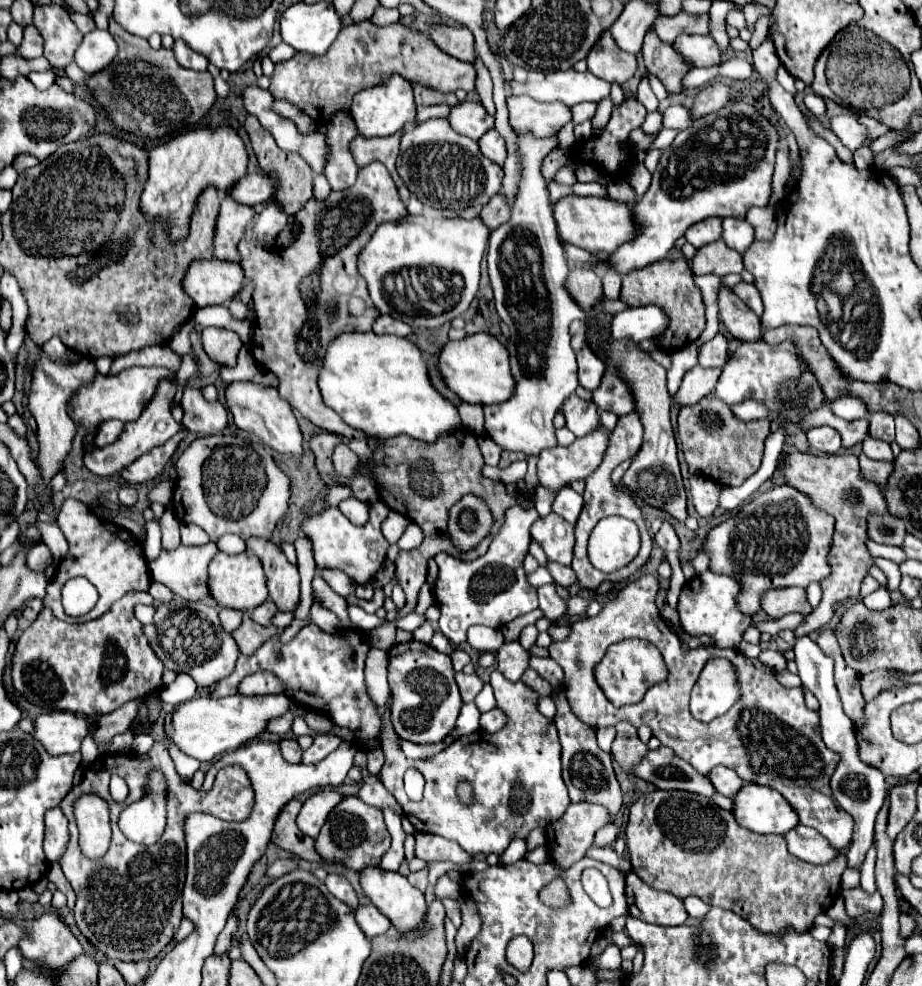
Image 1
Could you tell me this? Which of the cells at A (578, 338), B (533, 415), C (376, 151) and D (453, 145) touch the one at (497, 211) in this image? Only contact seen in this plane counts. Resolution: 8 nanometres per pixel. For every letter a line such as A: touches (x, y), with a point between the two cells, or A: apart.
A: apart
B: touches (505, 223)
C: apart
D: touches (490, 200)

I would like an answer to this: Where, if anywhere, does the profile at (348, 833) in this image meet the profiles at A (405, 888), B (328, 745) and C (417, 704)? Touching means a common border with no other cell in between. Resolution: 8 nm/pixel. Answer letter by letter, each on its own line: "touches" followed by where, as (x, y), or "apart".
A: touches (368, 865)
B: apart
C: apart

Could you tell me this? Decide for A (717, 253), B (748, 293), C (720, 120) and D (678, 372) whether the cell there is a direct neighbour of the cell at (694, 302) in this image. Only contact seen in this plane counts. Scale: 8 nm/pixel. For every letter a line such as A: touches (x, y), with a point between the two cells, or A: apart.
A: touches (690, 268)
B: apart
C: touches (645, 266)
D: touches (683, 347)

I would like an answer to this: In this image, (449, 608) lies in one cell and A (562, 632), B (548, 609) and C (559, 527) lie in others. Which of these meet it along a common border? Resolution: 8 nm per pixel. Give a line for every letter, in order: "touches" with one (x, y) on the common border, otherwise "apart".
A: apart
B: touches (537, 598)
C: touches (530, 528)

